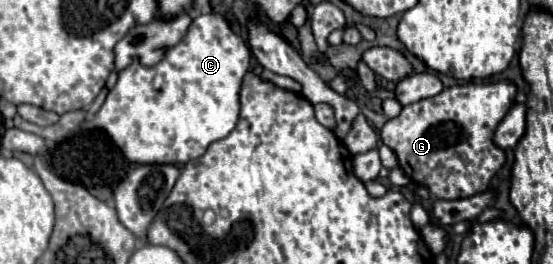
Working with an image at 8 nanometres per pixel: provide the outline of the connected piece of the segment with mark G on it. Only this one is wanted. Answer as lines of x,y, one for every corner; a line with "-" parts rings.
513,82
451,86
435,98
403,106
401,114
387,120
381,140
399,160
409,180
423,184
441,200
469,198
487,190
493,174
503,166
505,154
493,144
493,130
513,106

